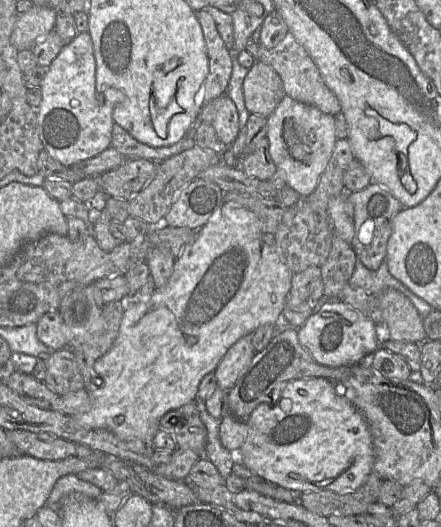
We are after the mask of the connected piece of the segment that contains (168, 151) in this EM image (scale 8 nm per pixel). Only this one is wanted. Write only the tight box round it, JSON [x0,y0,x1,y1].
[111,122,196,162]

